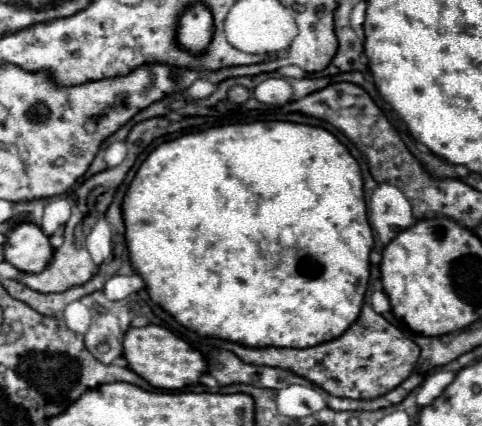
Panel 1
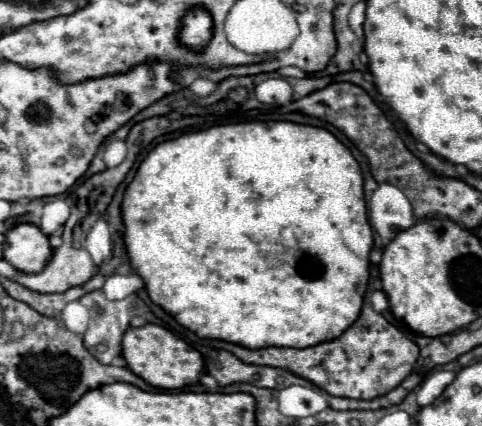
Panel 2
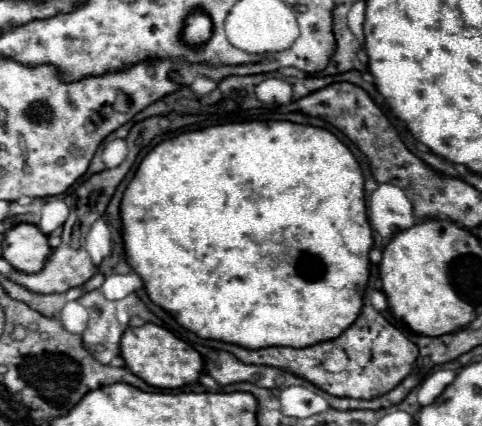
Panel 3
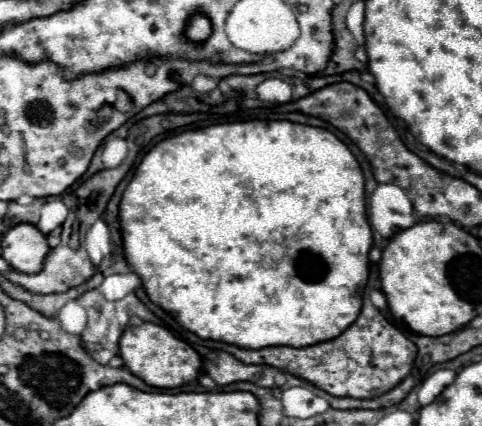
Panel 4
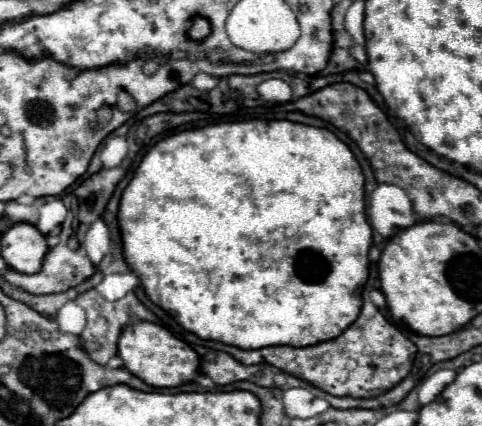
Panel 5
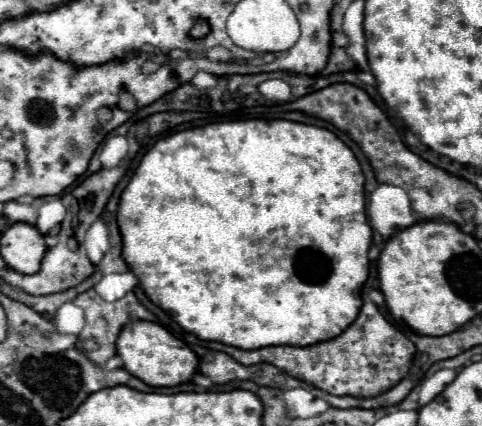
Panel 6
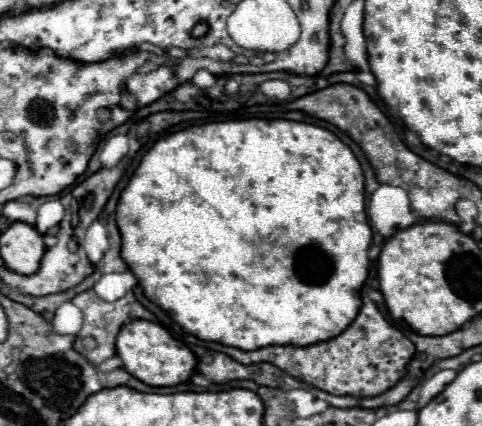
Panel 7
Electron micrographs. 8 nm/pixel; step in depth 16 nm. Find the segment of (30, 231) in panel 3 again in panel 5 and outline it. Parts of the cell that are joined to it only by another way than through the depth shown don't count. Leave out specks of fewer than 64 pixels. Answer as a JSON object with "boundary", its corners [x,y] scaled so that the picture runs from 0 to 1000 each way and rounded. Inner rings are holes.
{"boundary":[[[29,526],[4,549],[4,606],[33,638],[83,638],[100,587],[95,554],[66,526]]]}

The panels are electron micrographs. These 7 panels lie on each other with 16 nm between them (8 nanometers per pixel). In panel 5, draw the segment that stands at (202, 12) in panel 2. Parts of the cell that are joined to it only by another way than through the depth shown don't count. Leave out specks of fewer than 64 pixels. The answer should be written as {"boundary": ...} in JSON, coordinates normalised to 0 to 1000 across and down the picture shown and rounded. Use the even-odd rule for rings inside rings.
{"boundary":[[[407,38],[398,47],[394,70],[390,70],[390,89],[398,89],[398,94],[423,94],[432,80],[436,80],[436,52],[427,42],[419,42],[419,38]]]}

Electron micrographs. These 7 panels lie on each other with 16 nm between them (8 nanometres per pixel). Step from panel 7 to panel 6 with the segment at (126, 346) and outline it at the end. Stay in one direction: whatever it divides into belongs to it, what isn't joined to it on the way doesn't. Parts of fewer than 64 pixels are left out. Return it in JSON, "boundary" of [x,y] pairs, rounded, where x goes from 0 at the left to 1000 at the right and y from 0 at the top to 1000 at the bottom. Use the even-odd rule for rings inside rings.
{"boundary":[[[278,756],[261,761],[245,789],[245,836],[257,850],[257,864],[320,911],[357,911],[382,897],[394,897],[411,873],[411,836],[390,808],[361,793],[344,770],[320,756]]]}

